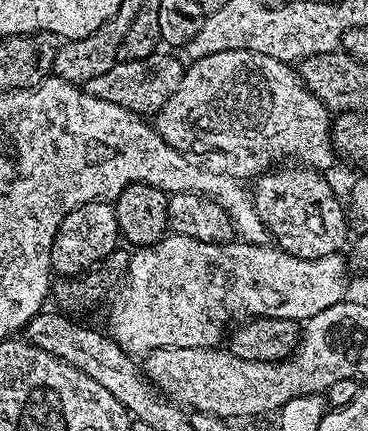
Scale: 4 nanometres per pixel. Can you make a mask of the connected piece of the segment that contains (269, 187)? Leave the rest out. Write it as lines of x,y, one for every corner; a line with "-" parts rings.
289,166
262,172
251,184
253,205
261,213
276,247
304,260
318,260
332,252
340,253
345,235
350,235
351,229
346,220
346,205
329,185
325,177
328,175
308,166
285,167

